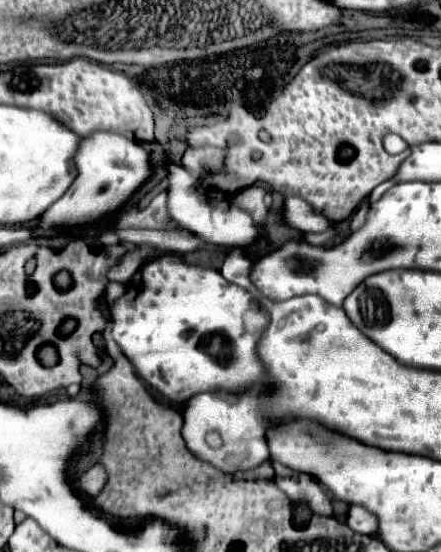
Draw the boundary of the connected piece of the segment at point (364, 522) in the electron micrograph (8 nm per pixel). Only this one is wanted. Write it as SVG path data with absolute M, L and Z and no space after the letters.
M350 506L346 524L358 534L376 534L376 516L362 506Z

